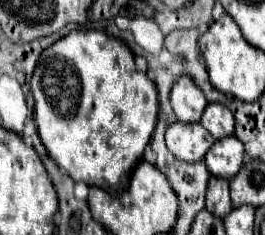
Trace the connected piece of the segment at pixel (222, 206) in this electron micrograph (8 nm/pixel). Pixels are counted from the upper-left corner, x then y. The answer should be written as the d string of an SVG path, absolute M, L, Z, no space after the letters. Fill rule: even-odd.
M211 177L209 179L205 209L211 211L219 219L225 219L229 215L229 211L233 209L231 199L229 199L229 187L227 187L227 183L229 183L227 179L219 179L219 177Z

